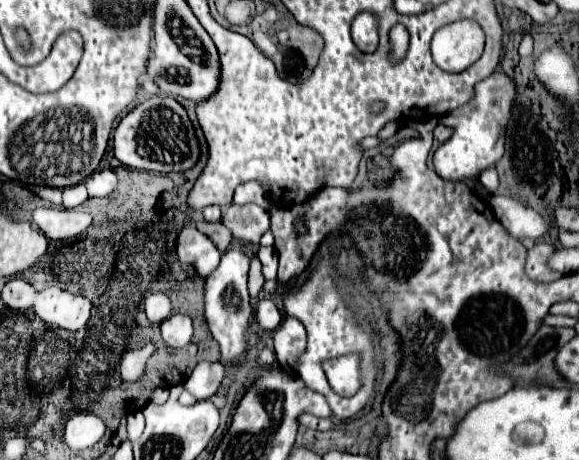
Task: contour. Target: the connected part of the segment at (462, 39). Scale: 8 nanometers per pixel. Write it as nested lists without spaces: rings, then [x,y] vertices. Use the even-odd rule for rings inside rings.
[[[458,20],[440,28],[432,38],[432,56],[434,62],[448,72],[448,54],[456,54],[456,48],[464,46],[482,46],[484,32],[478,22]]]

